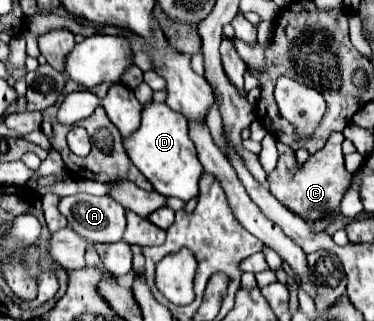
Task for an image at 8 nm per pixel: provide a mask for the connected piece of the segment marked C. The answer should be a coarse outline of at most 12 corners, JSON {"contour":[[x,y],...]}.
{"contour":[[345,138],[295,168],[293,150],[277,142],[271,194],[295,214],[317,220],[337,210],[351,182]]}

